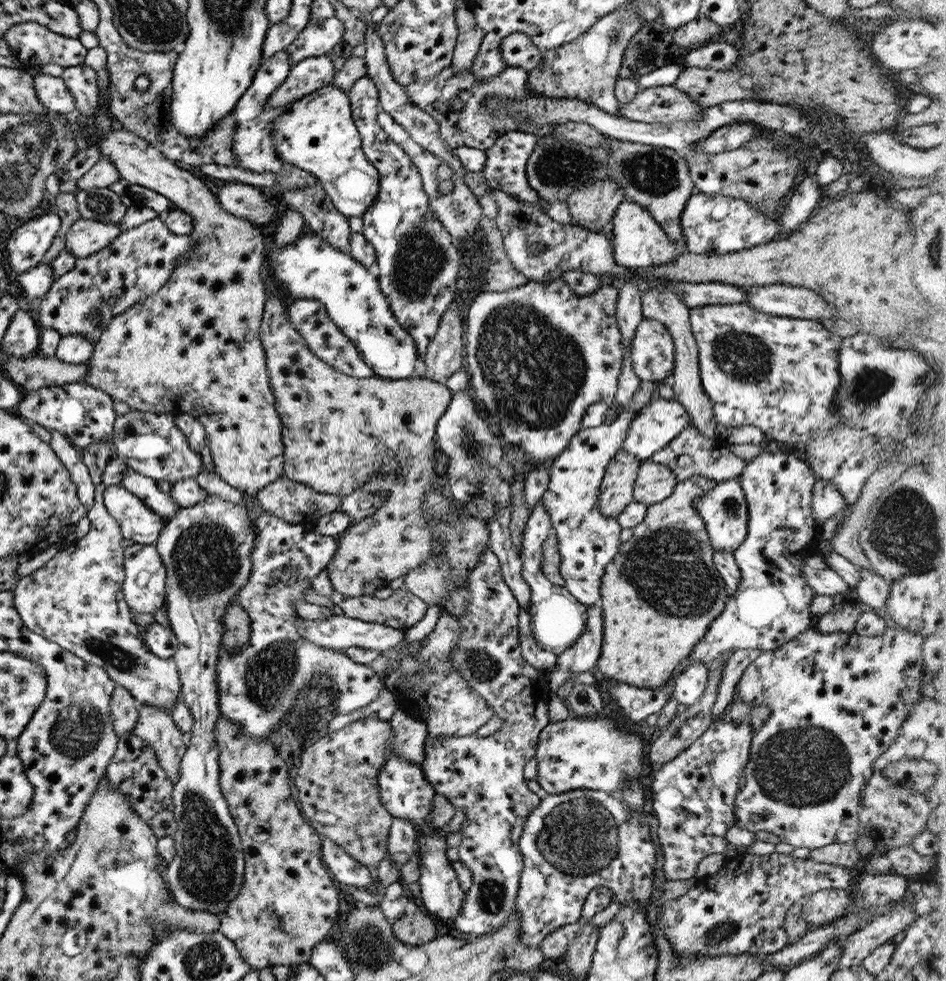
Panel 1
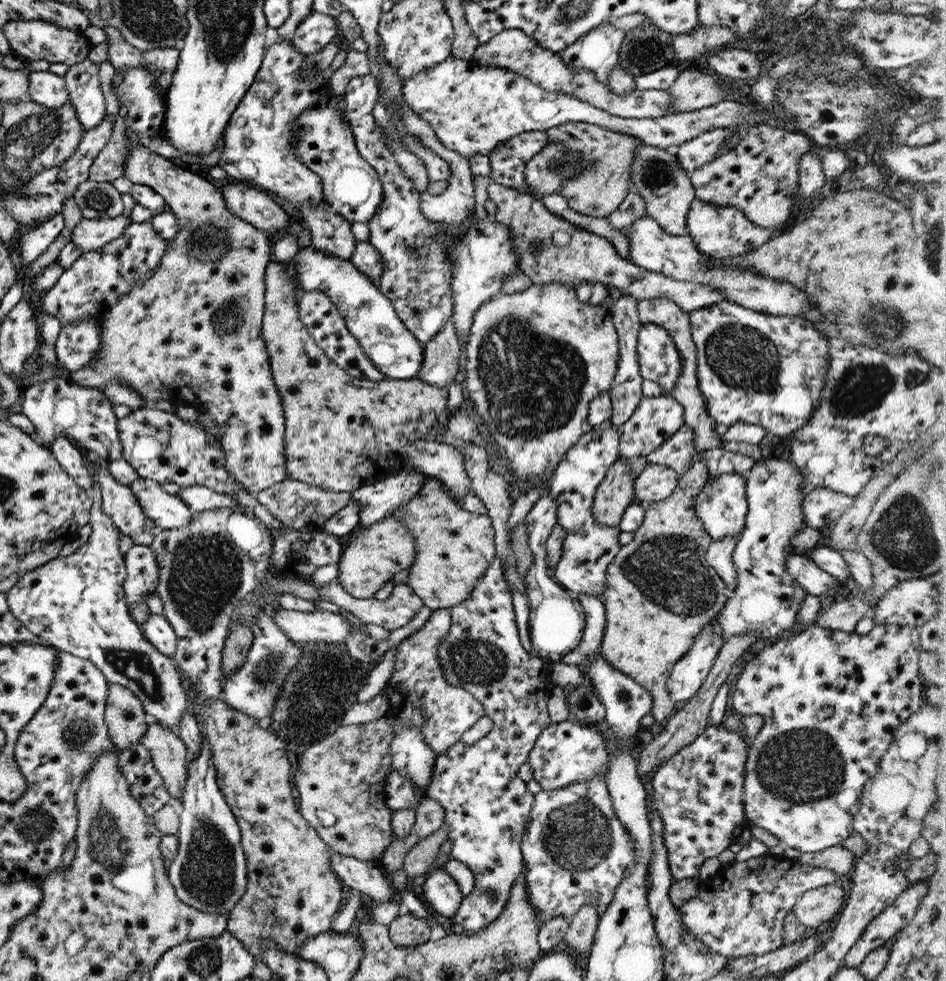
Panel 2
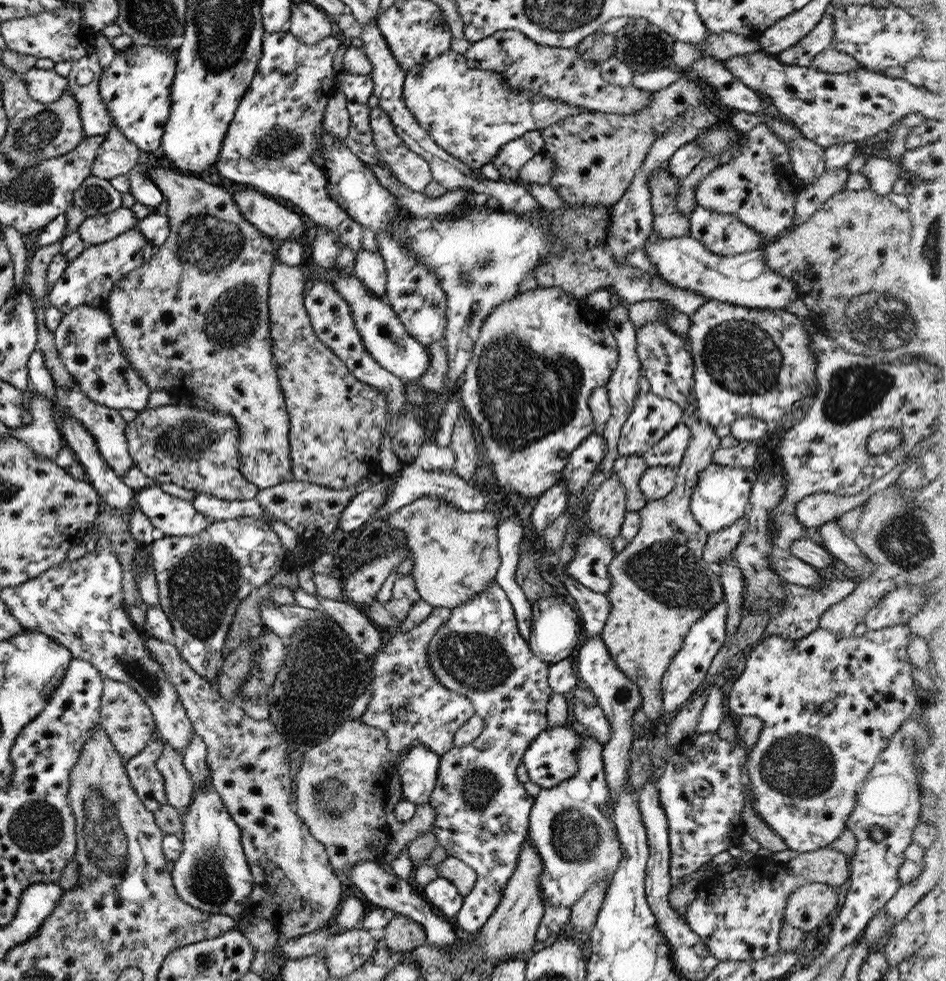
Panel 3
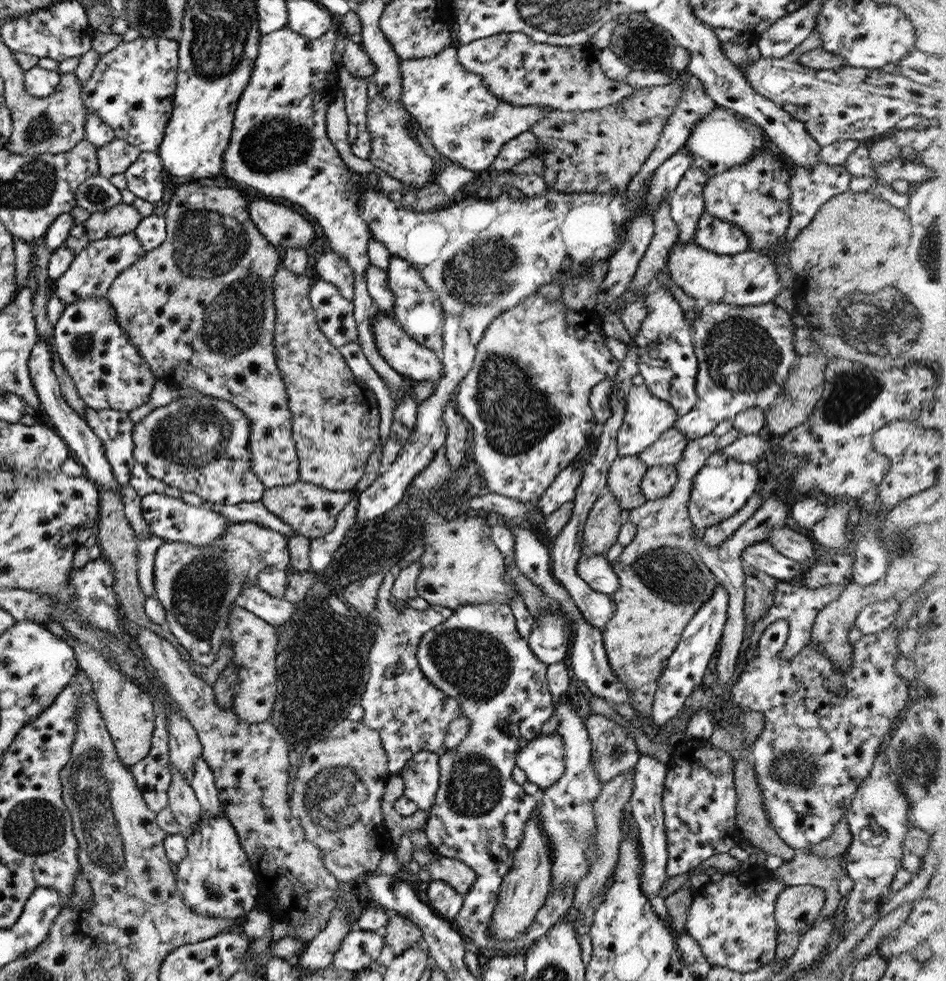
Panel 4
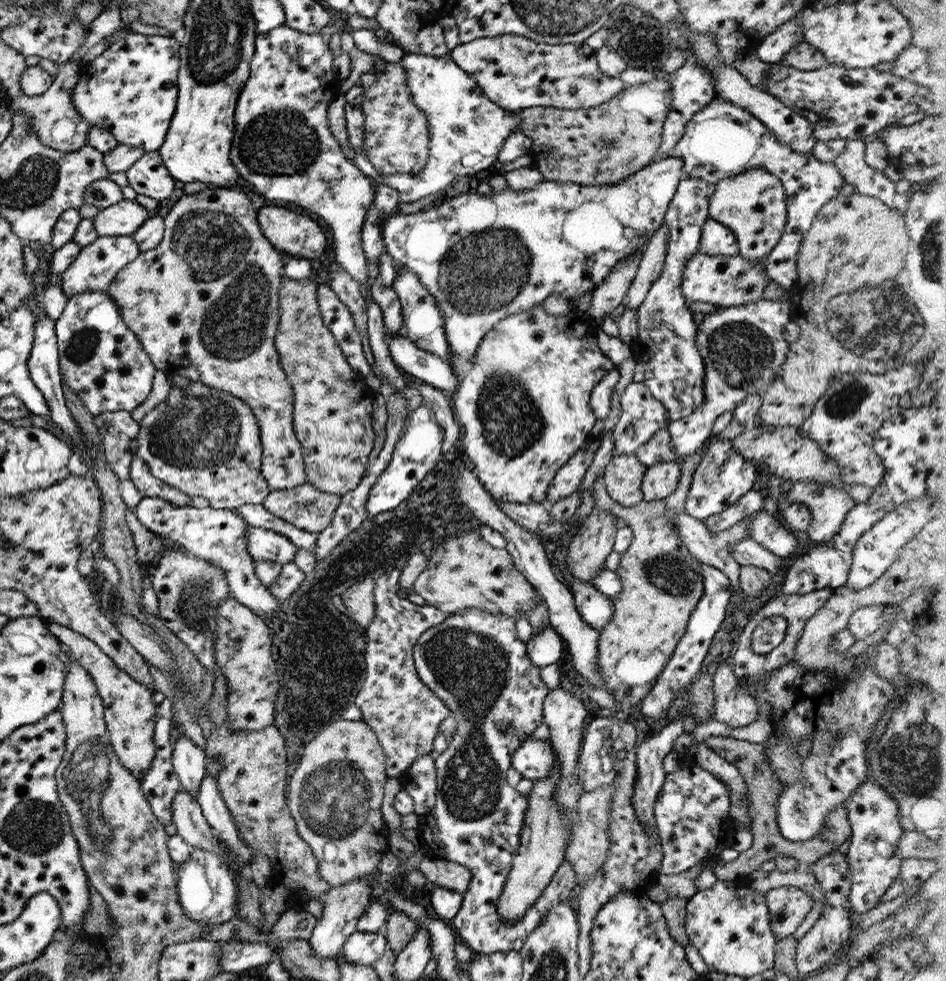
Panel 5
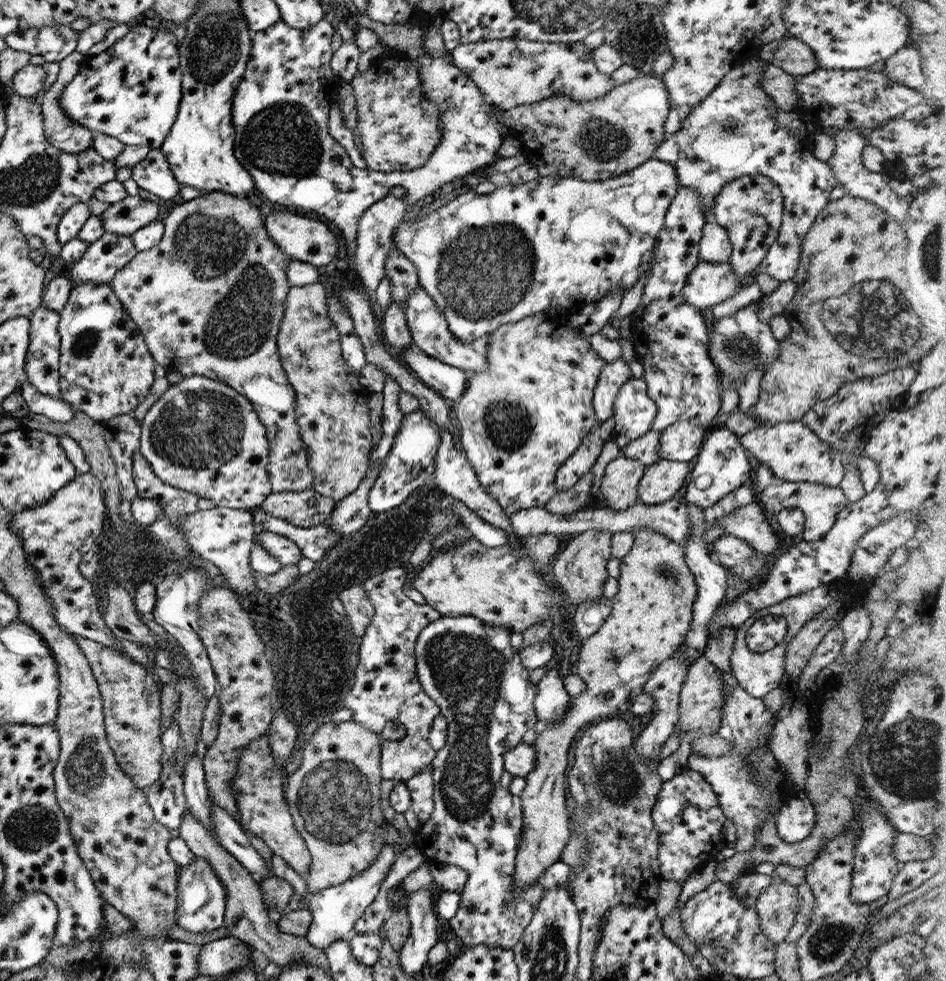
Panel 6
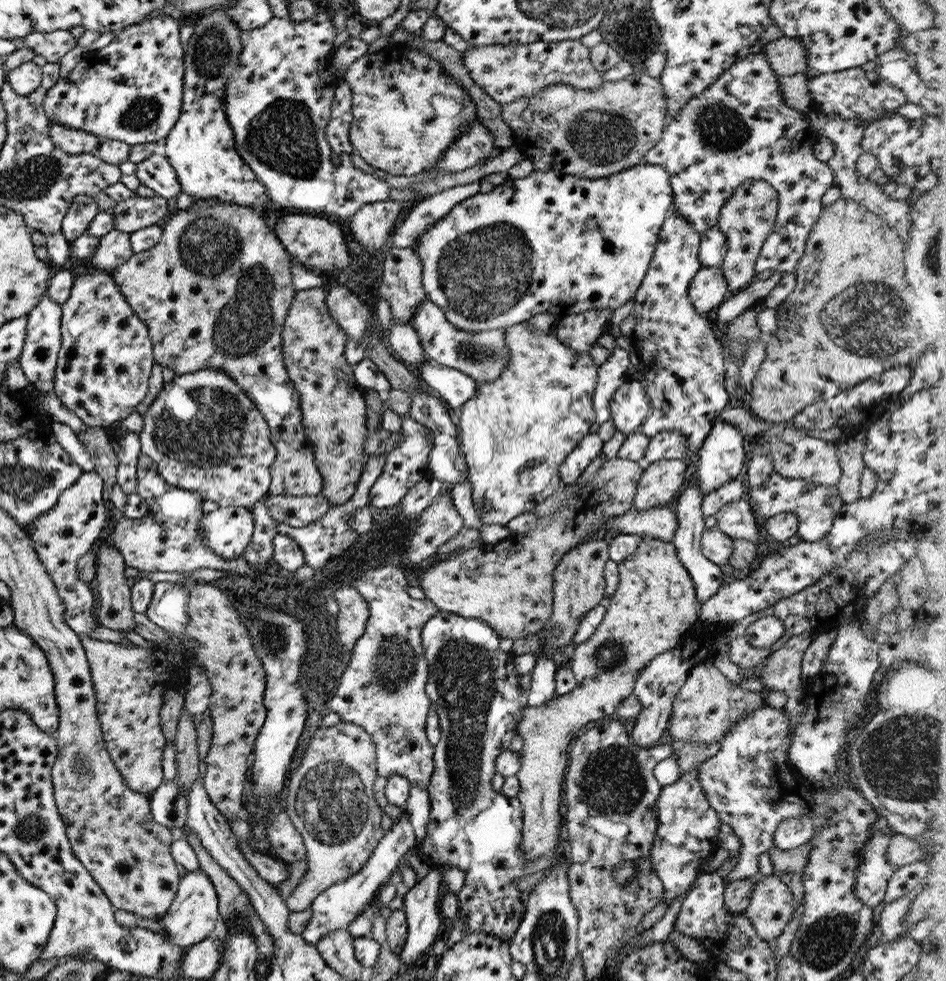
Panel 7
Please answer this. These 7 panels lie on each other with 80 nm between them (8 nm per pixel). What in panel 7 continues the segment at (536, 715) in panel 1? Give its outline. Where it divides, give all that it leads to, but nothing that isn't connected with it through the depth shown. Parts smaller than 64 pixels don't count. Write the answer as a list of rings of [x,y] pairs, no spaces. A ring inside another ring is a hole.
[[[443,610],[426,620],[421,630],[427,670],[424,691],[431,701],[431,710],[437,713],[440,737],[434,746],[432,772],[426,786],[430,809],[419,849],[436,863],[457,867],[464,872],[462,887],[456,892],[458,916],[464,918],[462,936],[479,930],[509,943],[525,912],[525,896],[537,880],[525,880],[525,894],[521,894],[523,890],[517,890],[521,886],[517,876],[522,876],[521,807],[516,797],[505,797],[491,788],[491,779],[496,773],[496,756],[508,749],[516,735],[514,728],[522,719],[520,712],[524,710],[526,700],[519,689],[519,676],[511,664],[511,654],[499,650],[499,640],[484,622]]]

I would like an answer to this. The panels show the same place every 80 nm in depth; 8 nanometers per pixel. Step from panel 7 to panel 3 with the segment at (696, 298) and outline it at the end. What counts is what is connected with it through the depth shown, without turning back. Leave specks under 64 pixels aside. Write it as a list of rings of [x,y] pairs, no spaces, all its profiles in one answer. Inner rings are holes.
[[[655,226],[646,236],[642,250],[647,260],[655,266],[658,276],[674,287],[701,294],[706,301],[740,305],[743,308],[783,310],[799,296],[794,284],[770,270],[762,258],[762,249],[743,254],[719,256],[705,250],[694,238],[661,236]]]

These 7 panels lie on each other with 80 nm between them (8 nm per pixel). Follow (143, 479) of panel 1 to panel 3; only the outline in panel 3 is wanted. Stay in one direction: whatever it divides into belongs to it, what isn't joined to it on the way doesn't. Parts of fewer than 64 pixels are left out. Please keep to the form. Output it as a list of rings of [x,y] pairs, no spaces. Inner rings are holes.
[[[158,484],[139,489],[135,498],[139,511],[163,536],[193,538],[211,524],[211,520],[197,513],[190,502],[163,493]]]

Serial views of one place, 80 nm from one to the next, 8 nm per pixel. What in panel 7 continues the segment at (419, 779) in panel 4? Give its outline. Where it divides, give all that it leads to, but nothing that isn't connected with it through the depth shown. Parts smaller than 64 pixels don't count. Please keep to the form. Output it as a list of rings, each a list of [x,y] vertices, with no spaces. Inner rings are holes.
[[[411,785],[408,790],[405,811],[408,813],[408,821],[414,830],[414,846],[411,849],[418,850],[420,840],[426,831],[430,804],[429,795],[425,787]]]

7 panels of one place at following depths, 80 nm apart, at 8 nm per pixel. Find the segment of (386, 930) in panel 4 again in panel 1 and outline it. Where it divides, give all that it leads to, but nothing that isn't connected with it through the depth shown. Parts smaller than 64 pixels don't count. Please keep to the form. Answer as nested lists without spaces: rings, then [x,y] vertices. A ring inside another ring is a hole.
[[[405,913],[391,923],[394,937],[410,946],[424,945],[433,940],[435,927],[429,917],[423,913]]]

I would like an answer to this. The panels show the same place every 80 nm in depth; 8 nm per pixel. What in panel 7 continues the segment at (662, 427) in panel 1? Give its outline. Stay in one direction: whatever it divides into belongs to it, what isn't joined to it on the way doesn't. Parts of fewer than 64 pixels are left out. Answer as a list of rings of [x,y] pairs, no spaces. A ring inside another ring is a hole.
[[[626,380],[615,389],[609,401],[610,419],[615,430],[629,435],[640,428],[650,413],[645,393],[644,385],[635,380]]]

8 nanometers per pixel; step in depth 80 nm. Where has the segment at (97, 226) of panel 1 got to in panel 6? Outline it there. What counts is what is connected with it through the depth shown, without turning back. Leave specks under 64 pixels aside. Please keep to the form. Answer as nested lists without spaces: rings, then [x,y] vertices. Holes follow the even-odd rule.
[[[127,195],[123,200],[107,205],[98,216],[104,232],[119,236],[130,236],[136,230],[155,221],[158,199],[147,199],[138,195]]]

